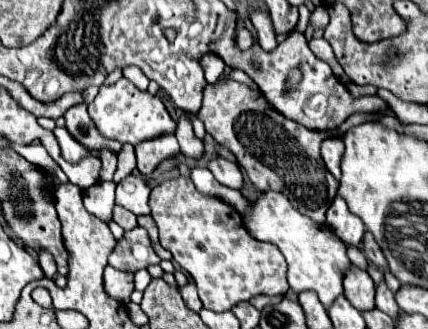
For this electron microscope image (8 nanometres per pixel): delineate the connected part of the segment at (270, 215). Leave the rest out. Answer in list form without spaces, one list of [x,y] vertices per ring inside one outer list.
[[[265,192],[255,200],[251,212],[243,214],[247,230],[257,240],[267,240],[275,244],[287,260],[287,280],[293,292],[313,290],[319,296],[319,302],[329,308],[333,300],[341,294],[341,280],[345,270],[351,266],[347,258],[347,244],[341,242],[325,224],[313,222],[309,216],[297,212],[291,202],[281,192]]]

